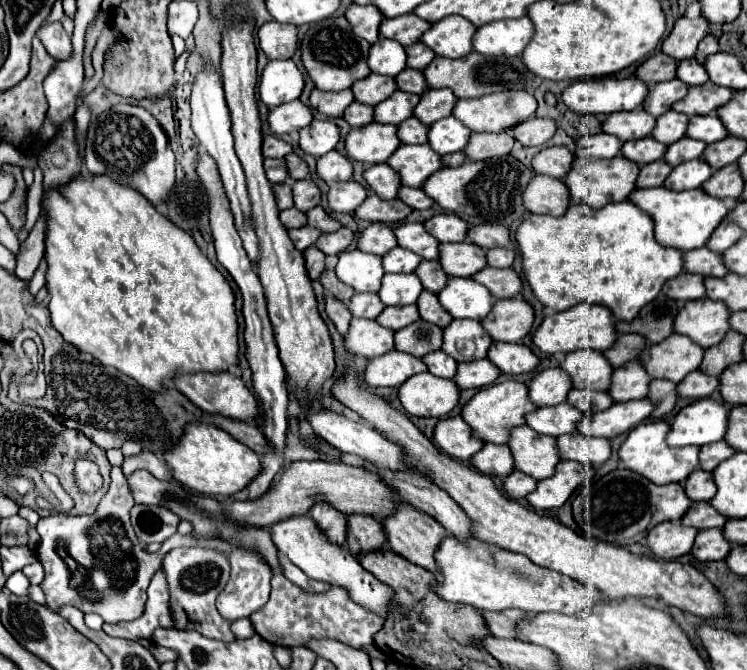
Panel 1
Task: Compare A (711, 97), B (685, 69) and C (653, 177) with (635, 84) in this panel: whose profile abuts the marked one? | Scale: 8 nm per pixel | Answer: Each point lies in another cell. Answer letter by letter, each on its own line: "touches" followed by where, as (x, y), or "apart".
A: apart
B: apart
C: apart

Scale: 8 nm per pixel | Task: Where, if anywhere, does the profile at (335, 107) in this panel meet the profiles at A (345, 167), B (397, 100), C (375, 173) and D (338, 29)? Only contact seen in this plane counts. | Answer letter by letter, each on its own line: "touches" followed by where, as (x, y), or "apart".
A: apart
B: apart
C: apart
D: touches (330, 90)

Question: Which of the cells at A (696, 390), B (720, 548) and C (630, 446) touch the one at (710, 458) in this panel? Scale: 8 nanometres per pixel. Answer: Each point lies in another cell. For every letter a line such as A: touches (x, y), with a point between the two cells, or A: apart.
A: apart
B: apart
C: touches (698, 457)

